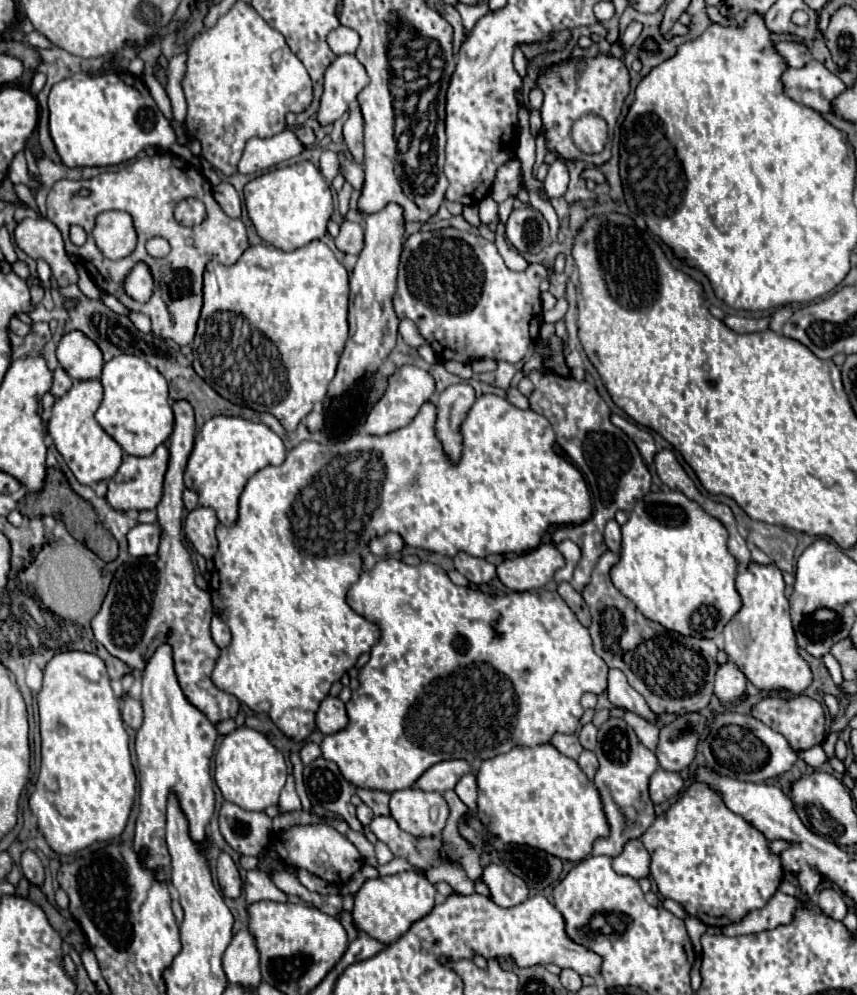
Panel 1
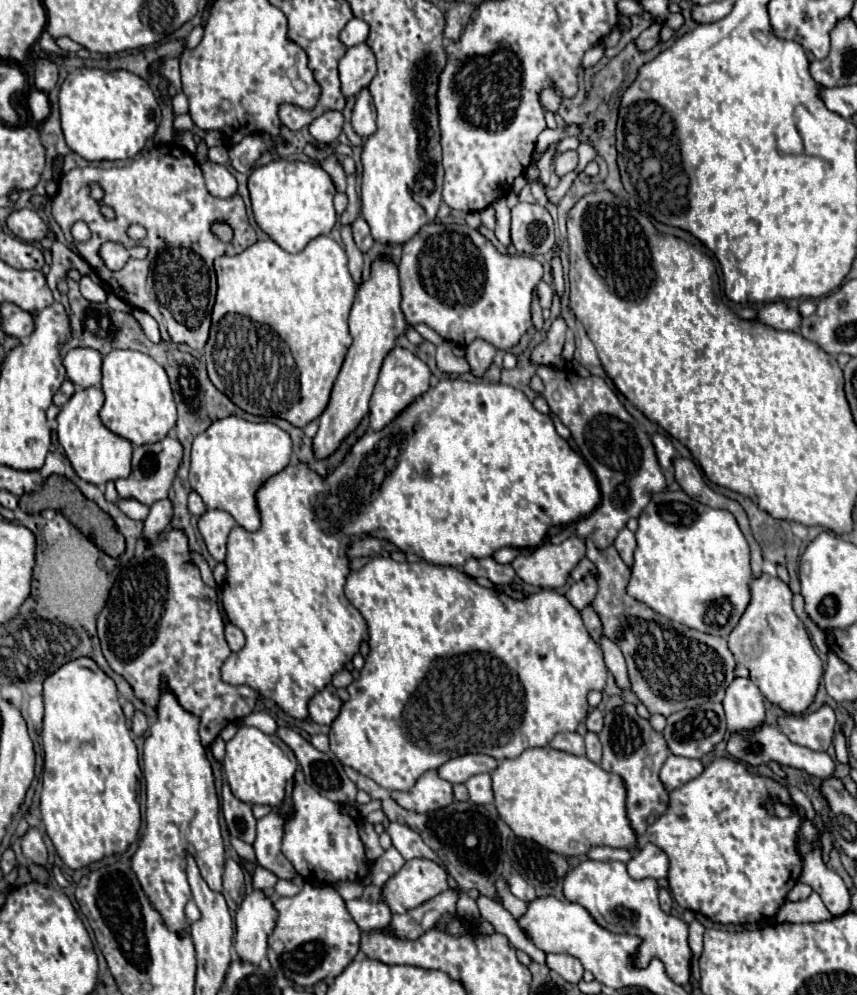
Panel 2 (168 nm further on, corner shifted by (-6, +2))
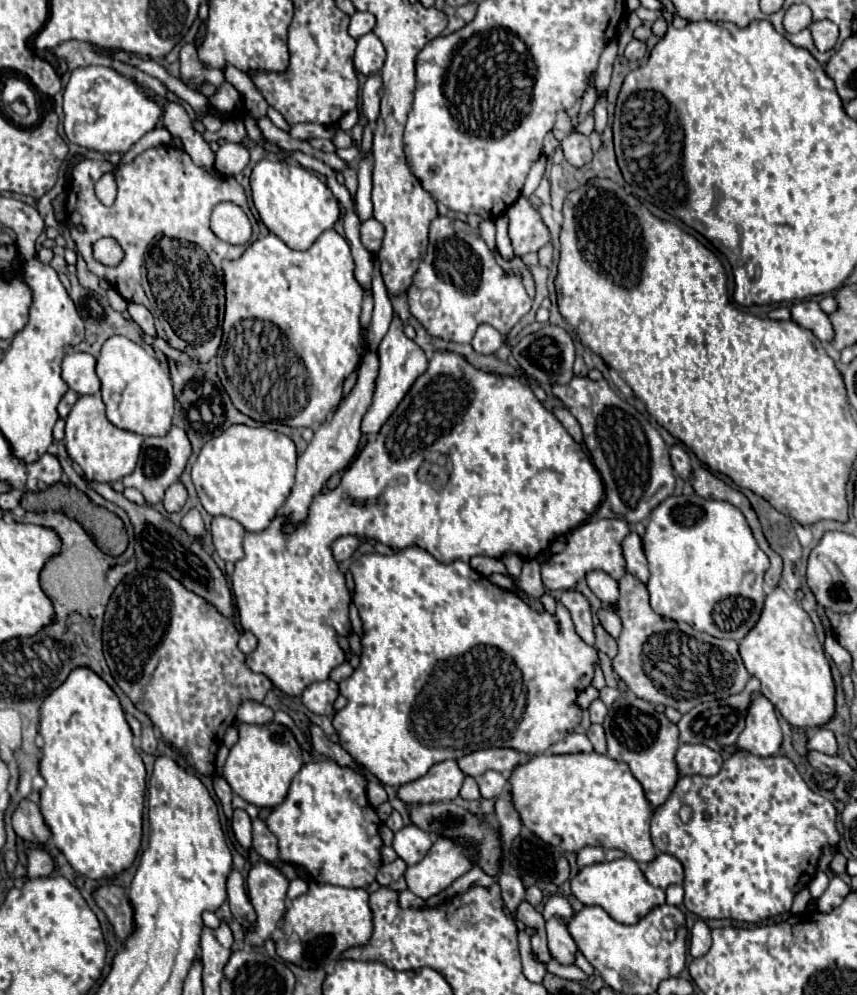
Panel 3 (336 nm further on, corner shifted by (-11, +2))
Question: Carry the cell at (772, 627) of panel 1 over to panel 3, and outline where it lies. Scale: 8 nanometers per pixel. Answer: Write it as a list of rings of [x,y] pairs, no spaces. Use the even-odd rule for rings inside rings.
[[[775,588],[767,598],[765,598],[765,608],[755,624],[755,628],[739,642],[739,652],[745,662],[745,668],[751,676],[759,678],[761,682],[761,694],[775,706],[777,712],[793,726],[801,728],[805,732],[823,728],[827,722],[833,720],[835,716],[835,684],[831,676],[831,666],[825,658],[823,646],[817,640],[815,626],[809,618],[809,614],[799,606],[799,602],[789,596],[783,588]]]

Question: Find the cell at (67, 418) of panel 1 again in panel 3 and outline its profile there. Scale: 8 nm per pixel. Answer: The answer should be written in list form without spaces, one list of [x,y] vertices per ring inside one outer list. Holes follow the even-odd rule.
[[[101,394],[79,396],[73,410],[65,420],[65,446],[71,460],[93,482],[115,482],[125,478],[137,466],[143,436],[113,426],[105,416],[105,404]]]

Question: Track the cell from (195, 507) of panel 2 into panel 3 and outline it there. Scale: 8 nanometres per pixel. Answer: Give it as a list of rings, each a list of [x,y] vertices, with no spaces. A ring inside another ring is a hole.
[[[191,508],[183,518],[181,518],[181,528],[189,534],[189,536],[193,536],[193,538],[197,538],[199,542],[203,540],[203,536],[205,536],[205,524],[203,524],[203,518],[201,518],[201,514],[199,514],[199,510],[197,508]]]

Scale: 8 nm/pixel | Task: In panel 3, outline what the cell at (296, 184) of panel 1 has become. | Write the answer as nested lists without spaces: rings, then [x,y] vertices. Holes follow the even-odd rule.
[[[261,160],[251,172],[251,190],[263,224],[293,250],[307,250],[321,232],[339,220],[339,202],[329,186],[301,166]]]

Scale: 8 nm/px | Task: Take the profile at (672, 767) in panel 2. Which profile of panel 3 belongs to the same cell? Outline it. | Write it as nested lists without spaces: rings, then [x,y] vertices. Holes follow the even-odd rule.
[[[681,744],[677,748],[675,760],[683,776],[715,776],[723,764],[721,754],[705,744]]]

